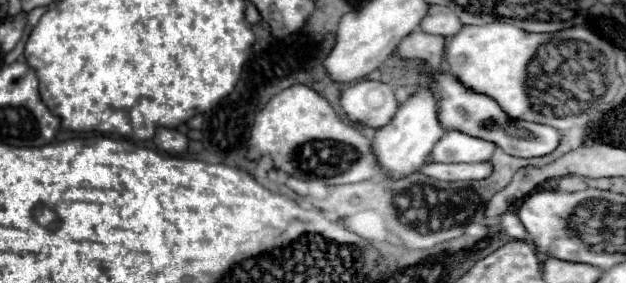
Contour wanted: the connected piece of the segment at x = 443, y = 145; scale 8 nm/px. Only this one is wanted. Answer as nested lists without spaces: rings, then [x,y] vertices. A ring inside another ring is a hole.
[[[447,132],[433,148],[433,162],[485,162],[493,156],[495,144],[467,136],[463,132]]]

